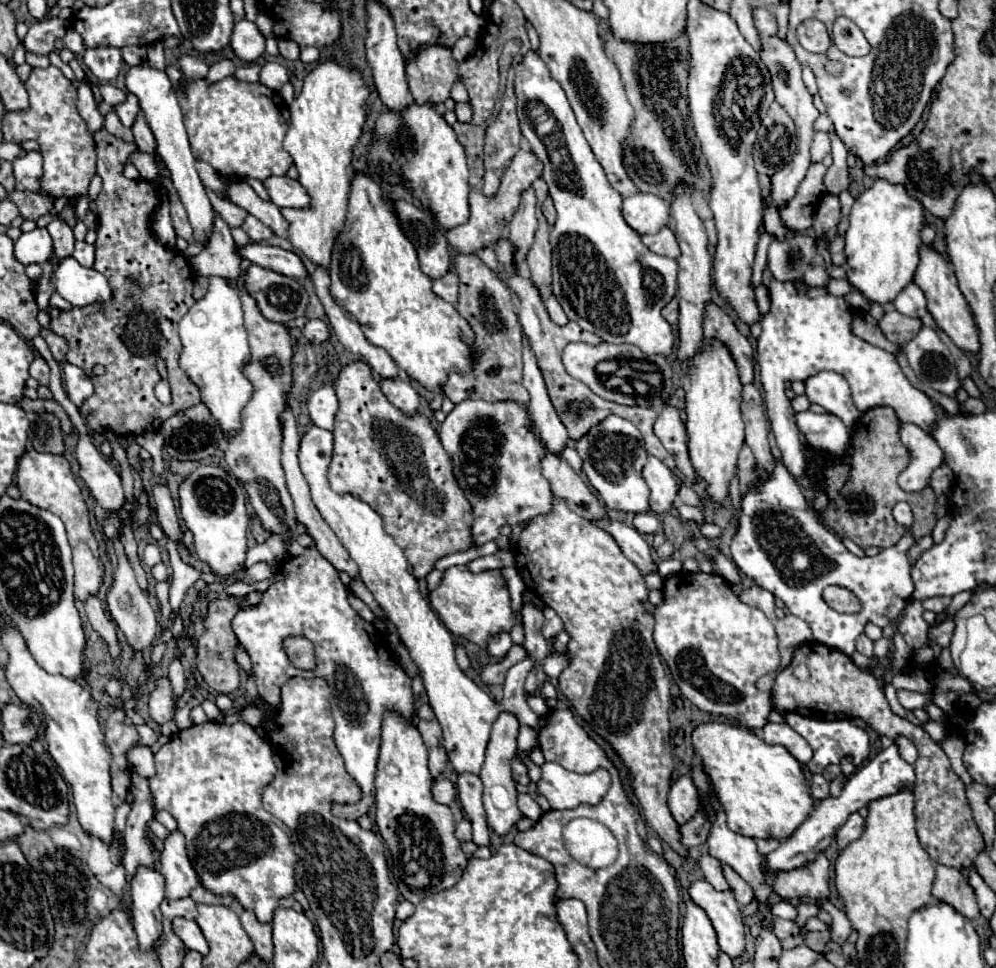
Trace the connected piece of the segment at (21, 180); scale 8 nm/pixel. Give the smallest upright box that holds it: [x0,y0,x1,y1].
[13,151,43,191]

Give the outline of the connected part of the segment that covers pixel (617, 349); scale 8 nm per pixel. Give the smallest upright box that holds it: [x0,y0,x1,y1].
[563,343,651,405]

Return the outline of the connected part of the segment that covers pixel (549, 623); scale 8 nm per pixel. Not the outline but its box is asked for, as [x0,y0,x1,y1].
[541,607,563,641]

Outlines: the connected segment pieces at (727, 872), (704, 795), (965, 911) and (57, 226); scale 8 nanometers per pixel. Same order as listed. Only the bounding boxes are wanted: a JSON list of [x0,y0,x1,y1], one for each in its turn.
[[721,863,753,905],[679,765,721,849],[933,865,979,921],[47,219,75,267]]

